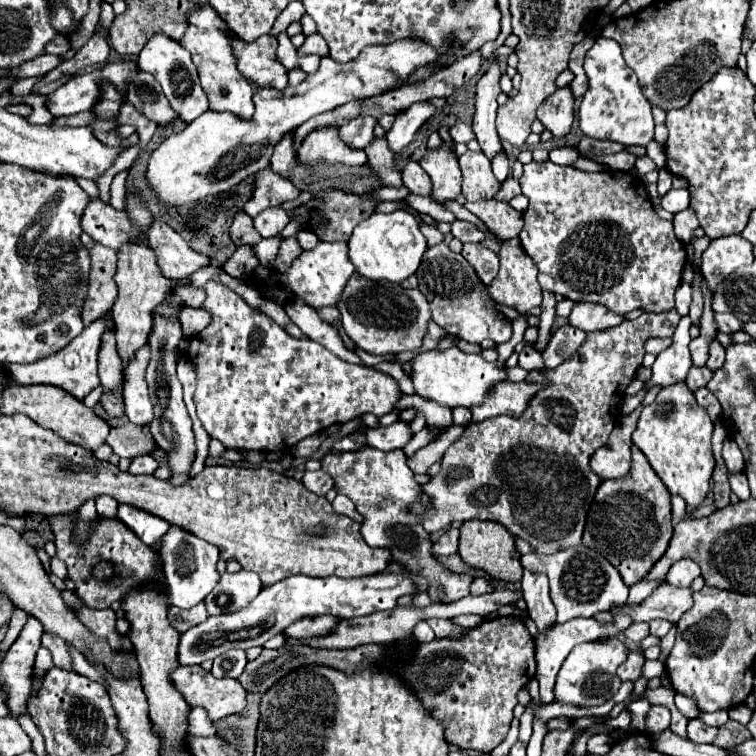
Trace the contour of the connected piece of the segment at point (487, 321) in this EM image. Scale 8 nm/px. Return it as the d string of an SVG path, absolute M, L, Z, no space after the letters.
M433 245L425 251L425 261L417 269L419 291L427 297L431 305L433 321L443 327L449 335L465 339L469 343L481 343L483 339L493 339L497 345L511 339L511 325L499 319L493 299L487 293L487 287L481 285L473 267L467 261L459 261L459 255L453 255L447 245Z

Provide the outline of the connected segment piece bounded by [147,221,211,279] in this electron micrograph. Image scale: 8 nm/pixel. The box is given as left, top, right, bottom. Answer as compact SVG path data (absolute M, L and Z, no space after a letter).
M153 221L153 225L147 229L149 245L153 247L157 255L159 269L165 277L177 279L177 277L189 277L197 269L207 267L211 263L209 257L193 251L167 223Z

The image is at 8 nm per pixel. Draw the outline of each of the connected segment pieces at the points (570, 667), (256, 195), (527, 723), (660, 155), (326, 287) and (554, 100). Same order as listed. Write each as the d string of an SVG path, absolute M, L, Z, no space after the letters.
M617 637L573 647L573 653L569 653L569 657L563 661L561 671L557 675L555 699L565 703L581 703L581 707L603 705L621 687L621 679L617 677L617 667L625 661L627 655L629 655L629 647Z
M269 167L259 171L255 177L257 177L257 181L253 187L253 197L251 197L251 201L245 203L245 209L243 209L251 217L257 217L257 213L261 213L263 209L281 205L299 195L297 187L291 181L275 175Z
M531 702L525 707L525 712L520 717L519 737L520 741L528 743L532 735L532 706Z
M652 140L647 146L647 156L650 157L654 163L656 164L657 168L663 168L666 165L666 157L664 150L660 145L655 141Z
M319 241L315 249L303 251L293 261L293 265L289 267L287 273L281 275L281 273L273 271L273 275L267 281L263 281L261 285L267 287L267 289L271 289L271 287L285 289L289 295L295 295L295 297L303 299L307 305L323 307L323 305L335 305L341 299L343 287L353 273L355 273L355 269L353 269L353 263L349 261L349 255L347 255L347 243Z
M557 89L551 97L547 97L537 109L537 119L545 125L553 137L565 137L571 131L573 123L573 97L571 89Z

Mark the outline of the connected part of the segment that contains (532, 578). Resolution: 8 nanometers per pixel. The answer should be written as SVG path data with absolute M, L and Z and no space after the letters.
M525 571L523 579L523 599L527 603L529 617L535 621L539 633L545 631L549 625L555 625L555 605L549 597L549 581L545 575Z

